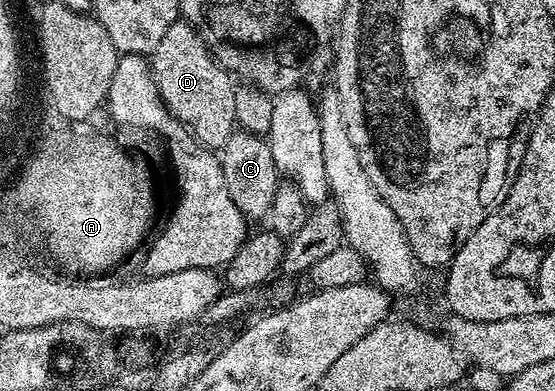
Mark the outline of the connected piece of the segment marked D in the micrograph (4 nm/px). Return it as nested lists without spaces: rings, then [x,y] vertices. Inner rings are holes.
[[[181,18],[172,23],[170,30],[166,30],[162,42],[158,42],[158,46],[150,53],[150,63],[154,82],[158,86],[160,97],[164,100],[168,110],[173,112],[207,148],[223,149],[224,144],[232,137],[233,131],[237,127],[234,114],[237,89],[232,88],[233,77],[216,61],[216,57],[202,42],[200,35],[191,28],[187,20]]]

